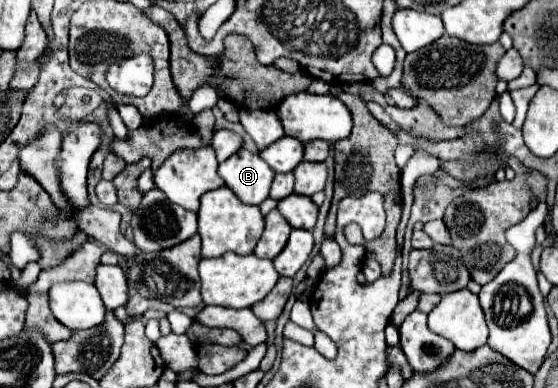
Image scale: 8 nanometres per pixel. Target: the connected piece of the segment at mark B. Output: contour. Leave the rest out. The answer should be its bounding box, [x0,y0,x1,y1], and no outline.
[218,148,274,204]

